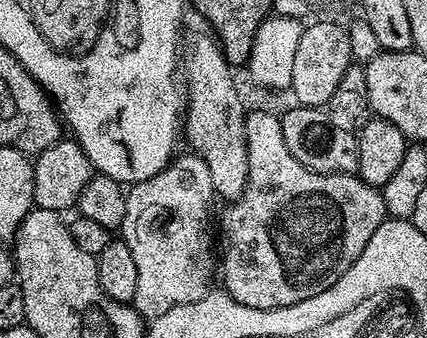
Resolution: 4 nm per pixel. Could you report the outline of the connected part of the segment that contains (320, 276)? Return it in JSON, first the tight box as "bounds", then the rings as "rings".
{"bounds":[221,109,388,308],"rings":[[[252,109],[245,117],[245,136],[249,156],[247,187],[243,195],[232,201],[228,205],[231,207],[223,214],[223,242],[227,247],[223,250],[223,258],[221,254],[222,289],[229,296],[233,296],[233,300],[237,304],[245,304],[249,308],[285,308],[289,304],[301,304],[301,300],[309,300],[309,296],[317,296],[317,292],[325,292],[329,288],[333,288],[333,284],[337,284],[337,280],[341,280],[341,276],[345,276],[345,272],[349,272],[349,268],[357,260],[357,256],[361,256],[361,252],[365,252],[365,244],[369,244],[369,236],[373,236],[373,232],[377,232],[384,225],[383,218],[388,217],[385,200],[380,187],[365,184],[356,175],[318,174],[302,166],[297,160],[297,156],[293,156],[293,152],[289,152],[289,148],[285,148],[285,136],[281,132],[280,115],[270,114],[265,109]]]}

